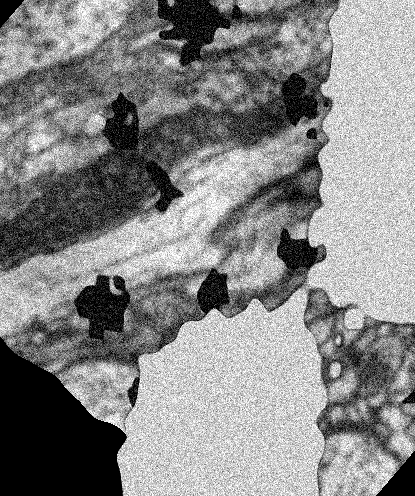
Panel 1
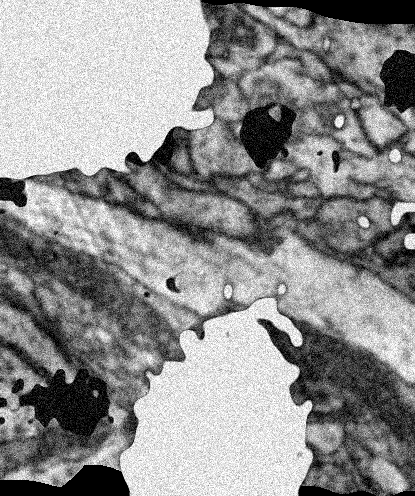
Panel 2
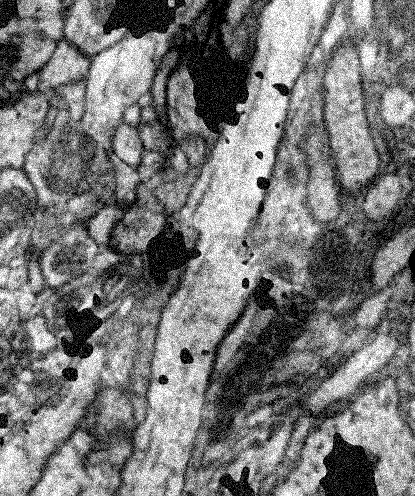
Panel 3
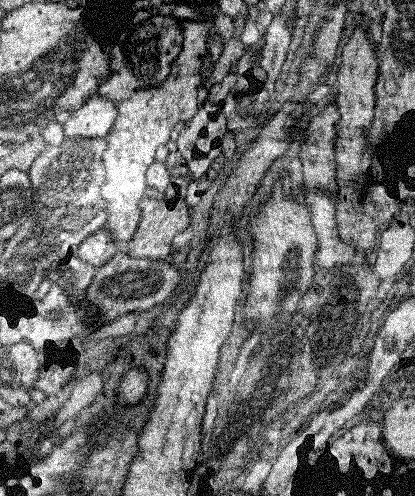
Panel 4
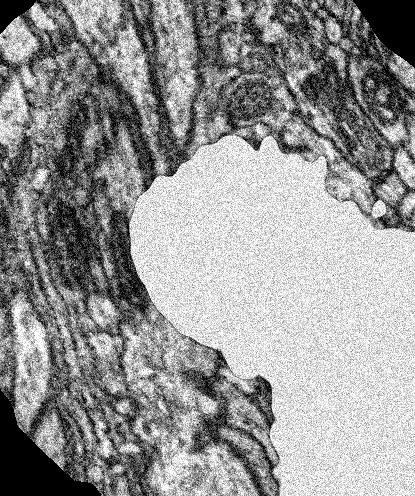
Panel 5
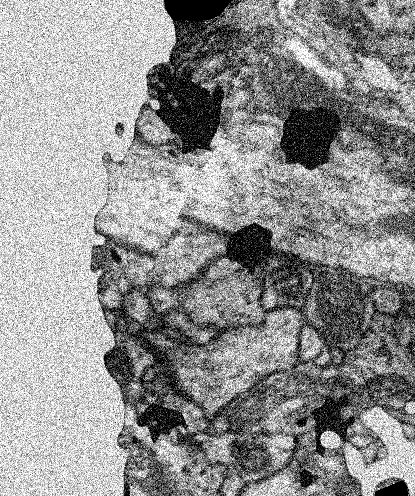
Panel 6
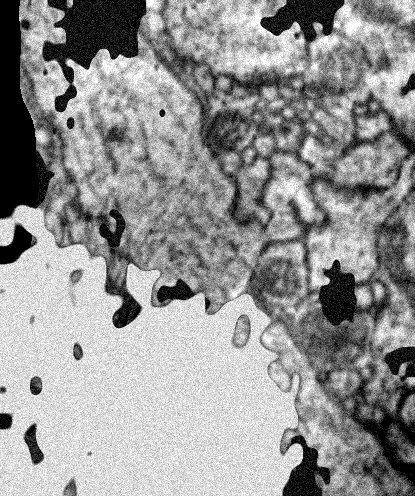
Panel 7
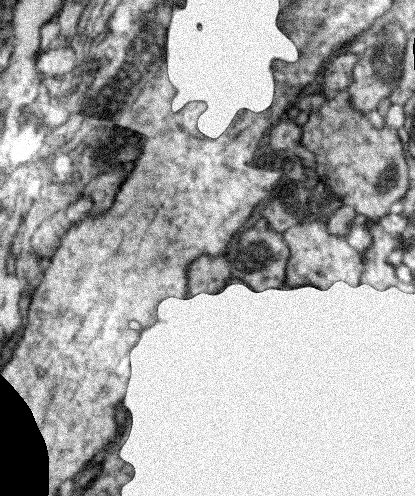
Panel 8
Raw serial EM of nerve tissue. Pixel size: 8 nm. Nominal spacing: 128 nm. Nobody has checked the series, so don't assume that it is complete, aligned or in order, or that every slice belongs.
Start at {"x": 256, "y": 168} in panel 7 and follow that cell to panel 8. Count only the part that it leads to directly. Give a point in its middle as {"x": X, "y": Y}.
{"x": 207, "y": 273}

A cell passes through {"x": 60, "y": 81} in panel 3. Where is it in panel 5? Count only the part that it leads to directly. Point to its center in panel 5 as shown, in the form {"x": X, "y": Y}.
{"x": 389, "y": 189}

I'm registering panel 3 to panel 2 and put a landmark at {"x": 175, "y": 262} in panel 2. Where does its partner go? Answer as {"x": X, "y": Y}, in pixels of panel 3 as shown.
{"x": 225, "y": 271}

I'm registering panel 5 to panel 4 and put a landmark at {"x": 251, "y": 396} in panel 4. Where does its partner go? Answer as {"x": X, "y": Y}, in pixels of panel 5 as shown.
{"x": 96, "y": 166}

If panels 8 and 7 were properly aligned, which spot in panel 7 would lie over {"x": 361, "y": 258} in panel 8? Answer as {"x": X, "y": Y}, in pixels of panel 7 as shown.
{"x": 378, "y": 274}

